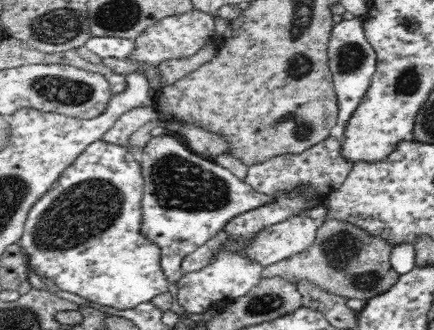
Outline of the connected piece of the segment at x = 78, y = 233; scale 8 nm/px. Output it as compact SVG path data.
M103 139L91 143L65 170L57 182L29 209L20 248L28 258L32 275L53 282L59 290L119 310L135 308L169 290L161 263L161 249L141 231L144 176L140 161L126 148Z

